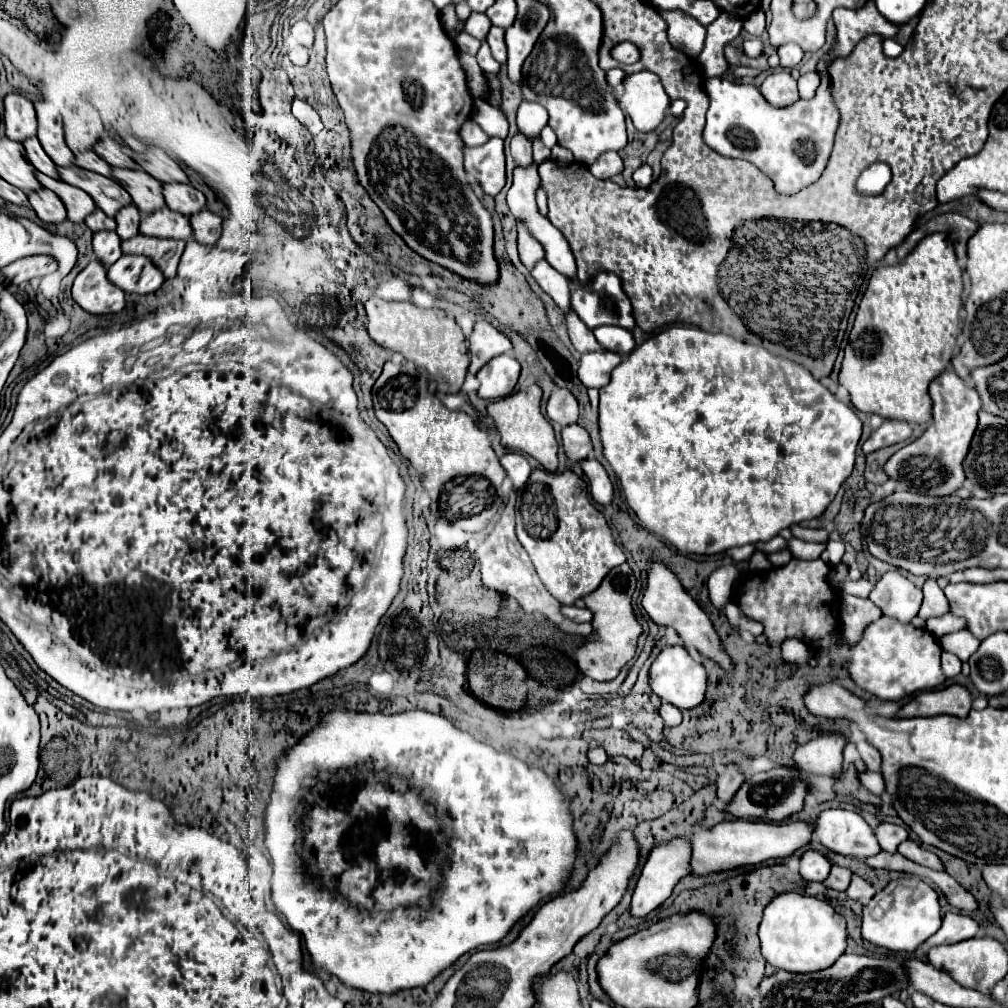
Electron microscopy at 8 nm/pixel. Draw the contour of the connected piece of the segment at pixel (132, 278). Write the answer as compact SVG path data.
M122 255L108 267L108 279L126 293L154 293L164 283L162 271L142 255Z

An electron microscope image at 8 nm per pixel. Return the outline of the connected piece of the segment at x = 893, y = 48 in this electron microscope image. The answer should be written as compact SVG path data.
M888 38L883 41L883 53L886 57L895 58L899 56L903 50L904 48L893 38Z

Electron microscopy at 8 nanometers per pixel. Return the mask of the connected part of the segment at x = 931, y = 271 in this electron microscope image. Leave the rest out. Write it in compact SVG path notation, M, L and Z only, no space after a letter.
M946 233L926 235L902 263L874 269L860 301L840 371L840 383L850 391L852 405L858 411L878 413L908 423L926 423L932 417L928 385L952 359L952 349L960 331L962 287L962 269L958 267L954 245L950 245Z

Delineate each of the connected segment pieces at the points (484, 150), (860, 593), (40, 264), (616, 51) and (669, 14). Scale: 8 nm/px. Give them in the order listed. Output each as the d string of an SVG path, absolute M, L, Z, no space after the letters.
M492 137L480 147L464 149L464 167L476 177L484 193L496 195L506 183L506 163L504 163L504 141Z
M862 577L858 581L847 578L842 585L845 593L861 598L868 598L872 589L874 589L874 585L866 577Z
M32 255L32 257L24 257L24 259L18 259L10 265L6 265L2 269L2 273L12 283L20 285L20 283L30 281L34 277L44 277L48 273L54 273L56 269L58 269L58 263L56 263L54 257L50 257L50 255Z
M628 41L615 45L611 50L611 55L614 59L623 64L633 64L640 58L638 48Z
M656 7L656 11L668 25L668 41L672 43L672 47L686 53L688 57L698 57L706 37L706 27L678 9L662 11Z

